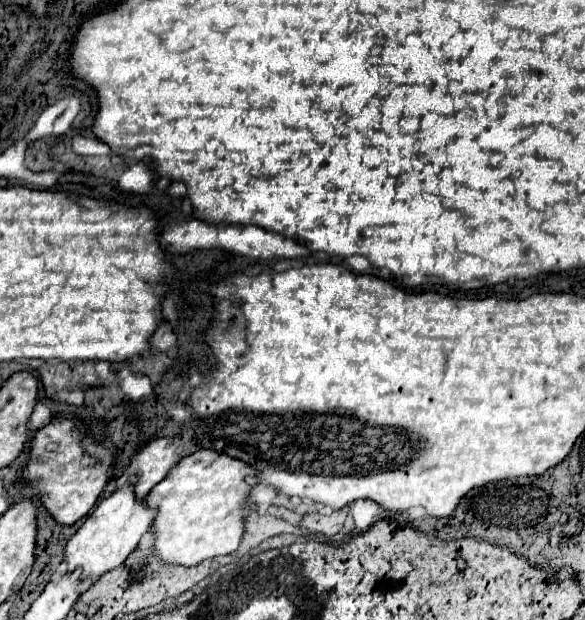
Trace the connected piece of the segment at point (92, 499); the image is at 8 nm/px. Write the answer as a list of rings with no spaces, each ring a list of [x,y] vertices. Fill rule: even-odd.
[[[58,418],[30,438],[30,454],[20,480],[34,488],[34,496],[58,524],[74,524],[96,504],[100,492],[110,480],[114,450],[104,450],[98,442],[84,442],[70,418]]]

